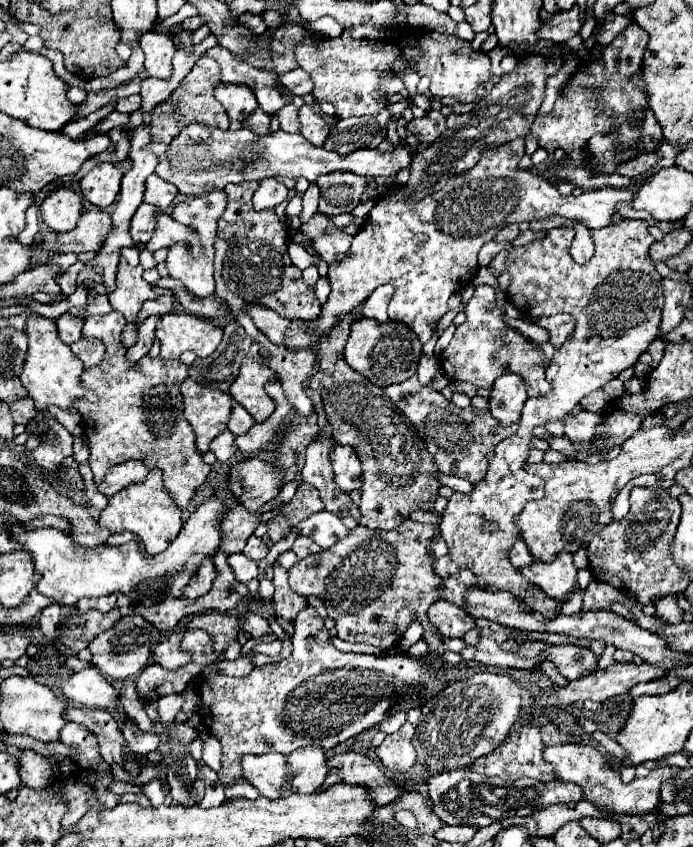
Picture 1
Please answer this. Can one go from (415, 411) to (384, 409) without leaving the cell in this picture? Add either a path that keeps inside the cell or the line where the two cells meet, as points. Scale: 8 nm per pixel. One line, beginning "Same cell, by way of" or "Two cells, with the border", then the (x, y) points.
Two cells, with the border (383, 389), (385, 396), (388, 396), (391, 402), (415, 425), (415, 428), (426, 442), (427, 450), (434, 455), (436, 462)

